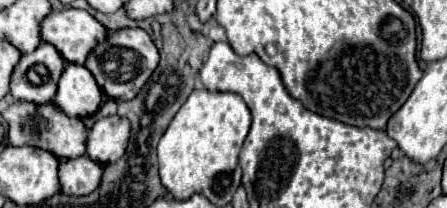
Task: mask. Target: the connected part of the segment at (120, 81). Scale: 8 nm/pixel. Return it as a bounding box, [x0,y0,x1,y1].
[85,28,159,100]

